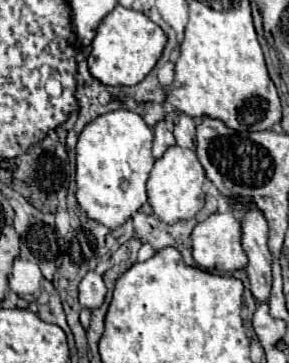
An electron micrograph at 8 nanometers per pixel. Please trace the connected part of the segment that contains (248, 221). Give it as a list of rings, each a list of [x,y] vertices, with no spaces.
[[[251,208],[243,214],[241,228],[243,228],[241,246],[249,258],[249,264],[245,270],[249,274],[251,294],[261,304],[269,300],[271,280],[273,280],[273,274],[271,274],[273,254],[269,252],[269,246],[267,246],[267,222],[257,208]]]

